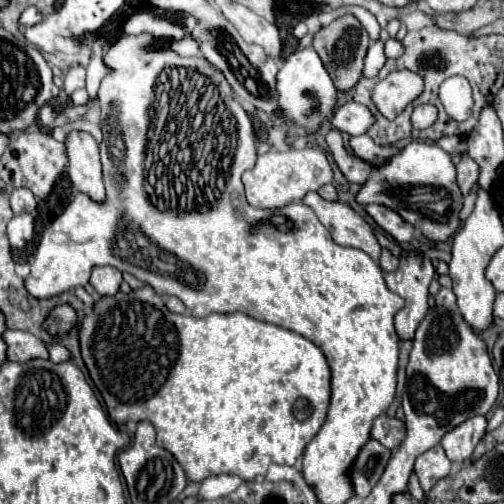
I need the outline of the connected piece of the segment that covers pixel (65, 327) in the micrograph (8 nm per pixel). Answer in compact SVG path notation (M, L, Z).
M62 303L52 309L52 315L48 315L48 323L44 323L44 327L48 327L52 335L68 335L68 331L72 331L76 323L78 323L76 309L68 303Z

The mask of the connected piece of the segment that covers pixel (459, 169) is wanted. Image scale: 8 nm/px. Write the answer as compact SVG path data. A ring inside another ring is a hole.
M462 155L456 165L456 181L458 181L458 187L464 197L470 193L470 189L478 181L478 165L468 155Z

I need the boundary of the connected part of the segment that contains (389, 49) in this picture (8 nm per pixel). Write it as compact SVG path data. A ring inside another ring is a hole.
M388 39L386 41L386 57L398 59L404 53L404 45L398 39Z

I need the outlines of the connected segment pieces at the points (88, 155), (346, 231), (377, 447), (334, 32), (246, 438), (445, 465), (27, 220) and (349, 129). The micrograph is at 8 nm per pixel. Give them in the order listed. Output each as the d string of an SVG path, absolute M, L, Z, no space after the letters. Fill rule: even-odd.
M70 131L66 141L68 177L78 191L88 193L94 201L104 201L102 167L96 139L86 131Z
M310 191L302 199L302 203L306 203L308 207L314 209L320 223L330 231L334 243L338 243L342 247L362 249L374 261L380 259L382 247L380 247L372 227L352 207L348 207L348 205L344 205L340 201L334 201L334 203L324 201L314 191Z
M370 439L362 449L360 449L360 455L354 459L350 471L348 471L348 477L352 479L352 489L354 489L354 495L358 497L366 497L374 483L380 481L380 475L386 467L390 459L390 449L382 447L378 441Z
M342 15L336 21L332 21L328 27L322 27L316 35L314 35L314 43L312 47L316 49L316 53L320 55L326 71L332 75L334 87L338 91L350 91L358 79L362 77L362 69L364 69L364 57L370 45L370 37L368 31L360 25L360 21L352 15Z
M144 285L138 291L132 291L130 295L126 293L116 293L114 297L102 297L96 307L92 309L90 315L84 317L80 325L80 347L82 347L82 357L84 363L90 371L90 377L94 385L98 387L108 415L114 423L126 423L126 421L150 421L156 429L156 443L164 449L168 449L176 461L184 467L186 475L190 481L202 481L210 475L236 475L242 481L256 479L260 475L266 475L268 467L272 463L276 465L294 465L298 457L302 457L304 447L314 439L314 435L320 431L326 411L330 405L330 367L324 357L324 353L306 337L282 329L278 325L270 325L258 319L248 317L246 313L210 313L208 317L192 317L192 315L176 315L170 313L164 307L162 297L148 285Z
M436 445L426 453L422 453L414 465L414 473L418 475L424 493L428 493L440 479L448 477L450 469L452 469L452 463L446 457L442 445Z
M30 213L14 215L8 223L8 239L14 249L22 249L34 235L34 217Z
M356 101L344 103L342 111L334 109L334 113L330 117L330 125L348 135L362 135L362 133L366 133L366 129L372 123L374 123L374 117L372 117L370 109Z

